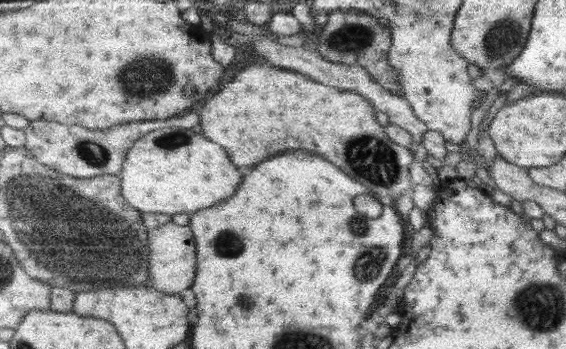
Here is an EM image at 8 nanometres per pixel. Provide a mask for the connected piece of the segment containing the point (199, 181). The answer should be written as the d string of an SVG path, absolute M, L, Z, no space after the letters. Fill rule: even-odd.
M176 127L155 130L136 141L128 151L123 172L119 176L123 182L124 198L128 198L128 202L132 202L136 210L140 213L162 213L170 216L192 216L198 210L216 206L234 196L242 182L242 174L232 164L228 152L220 144L208 140L202 132Z

